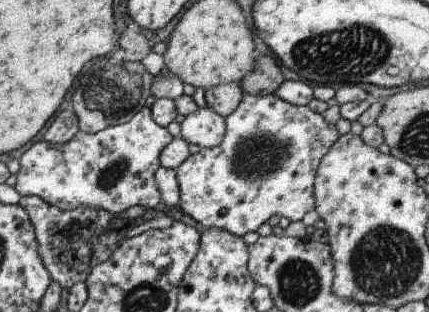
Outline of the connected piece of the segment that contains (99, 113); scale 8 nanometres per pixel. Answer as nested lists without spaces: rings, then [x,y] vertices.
[[[99,57],[85,63],[81,75],[77,75],[77,83],[73,83],[71,97],[71,107],[78,121],[78,129],[94,134],[106,127],[128,122],[145,105],[152,79],[153,76],[145,71],[141,62]]]

